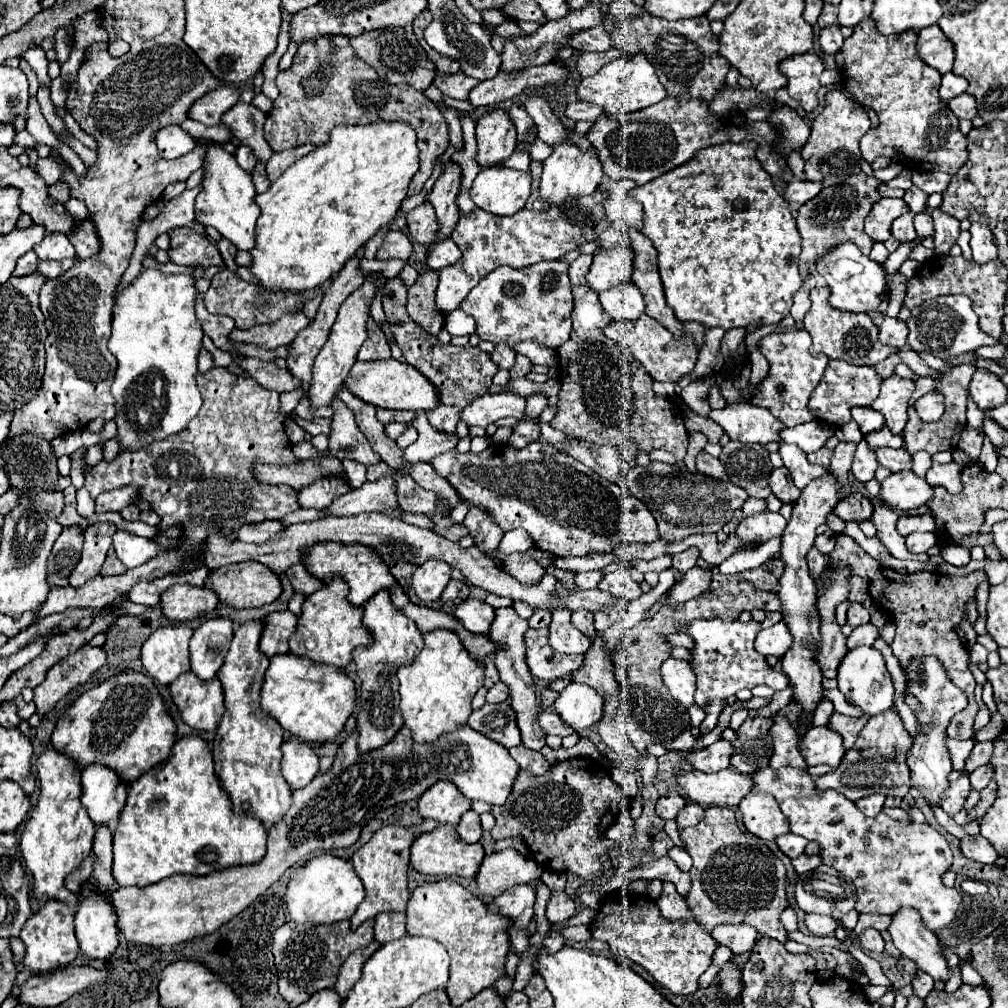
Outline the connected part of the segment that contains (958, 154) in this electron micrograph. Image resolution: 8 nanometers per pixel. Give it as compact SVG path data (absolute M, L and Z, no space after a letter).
M868 17L854 27L854 33L844 41L842 53L846 59L846 69L842 73L844 87L854 95L858 103L874 109L880 117L880 125L862 137L862 157L872 163L878 155L886 155L910 171L944 171L956 175L956 171L968 161L966 137L958 129L956 115L940 103L940 73L928 67L916 53L916 31L882 35L874 19Z

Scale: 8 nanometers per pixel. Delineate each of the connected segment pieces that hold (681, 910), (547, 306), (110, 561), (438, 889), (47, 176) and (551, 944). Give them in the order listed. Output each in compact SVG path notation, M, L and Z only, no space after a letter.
M662 881L664 883L664 891L660 895L660 899L656 901L656 905L660 907L660 911L664 913L664 917L668 919L692 919L692 911L686 905L686 899L682 895L678 895L674 883L670 881Z
M542 261L528 269L500 267L480 279L480 283L468 293L460 309L476 319L476 333L482 341L508 343L514 347L518 341L536 341L550 349L558 349L570 337L574 297L570 291L568 263Z
M112 549L108 551L108 557L106 557L106 563L102 565L102 571L100 575L118 575L118 573L124 573L124 565L120 565L116 553L112 553Z
M450 879L416 887L406 909L406 931L410 935L424 935L440 941L452 959L446 987L452 1005L462 1005L490 987L500 977L500 969L504 975L504 963L510 951L508 927L510 923L504 915L490 913L482 899Z
M50 157L38 159L34 171L36 171L48 185L54 185L54 183L60 179L60 165L56 165L56 161L52 161Z
M548 931L548 935L544 937L544 947L552 949L552 953L556 953L564 945L566 945L566 941L564 941L562 933L558 933L558 931Z

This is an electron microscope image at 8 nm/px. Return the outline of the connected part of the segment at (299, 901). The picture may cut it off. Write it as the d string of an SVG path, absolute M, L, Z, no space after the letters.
M328 853L310 859L304 867L294 869L288 881L286 903L290 919L296 923L312 921L314 925L318 925L350 919L362 901L364 901L364 885L360 877L354 873L352 863Z

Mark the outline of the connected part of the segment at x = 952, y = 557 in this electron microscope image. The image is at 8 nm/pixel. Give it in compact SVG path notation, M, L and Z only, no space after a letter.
M948 545L948 547L942 549L940 555L944 557L946 563L956 565L956 567L964 567L970 561L970 551L966 547L962 547L962 545Z

